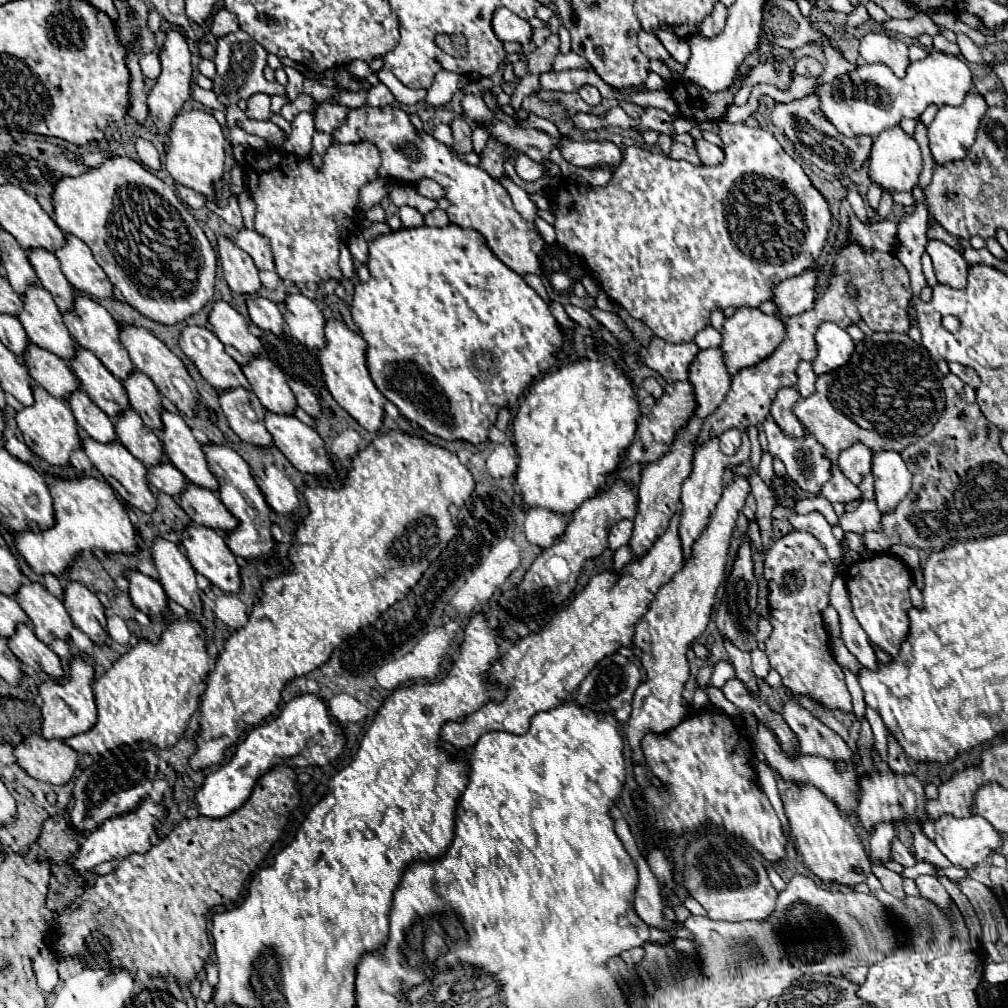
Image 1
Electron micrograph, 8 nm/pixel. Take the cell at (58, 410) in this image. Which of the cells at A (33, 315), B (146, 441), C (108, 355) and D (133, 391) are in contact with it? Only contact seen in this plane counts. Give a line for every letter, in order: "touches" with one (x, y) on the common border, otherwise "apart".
A: apart
B: apart
C: apart
D: apart

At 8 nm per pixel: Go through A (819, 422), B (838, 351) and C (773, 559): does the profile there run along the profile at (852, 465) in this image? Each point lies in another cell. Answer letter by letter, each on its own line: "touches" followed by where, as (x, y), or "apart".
A: touches (839, 455)
B: apart
C: apart

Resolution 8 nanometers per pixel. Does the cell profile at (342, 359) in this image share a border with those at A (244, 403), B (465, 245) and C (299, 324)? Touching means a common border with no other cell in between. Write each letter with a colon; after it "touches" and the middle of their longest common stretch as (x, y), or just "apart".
A: apart
B: touches (367, 367)
C: touches (324, 337)

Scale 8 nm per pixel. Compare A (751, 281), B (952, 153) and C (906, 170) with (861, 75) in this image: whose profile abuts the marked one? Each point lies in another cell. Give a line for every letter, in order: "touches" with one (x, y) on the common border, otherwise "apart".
A: apart
B: touches (957, 105)
C: touches (886, 129)

